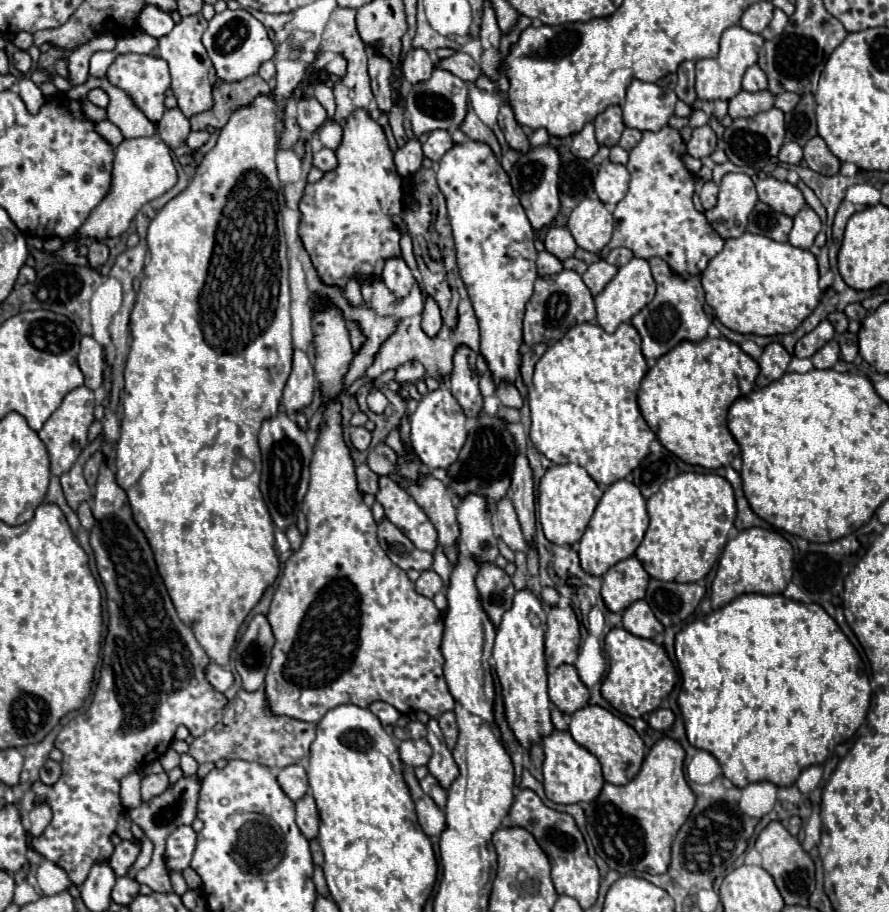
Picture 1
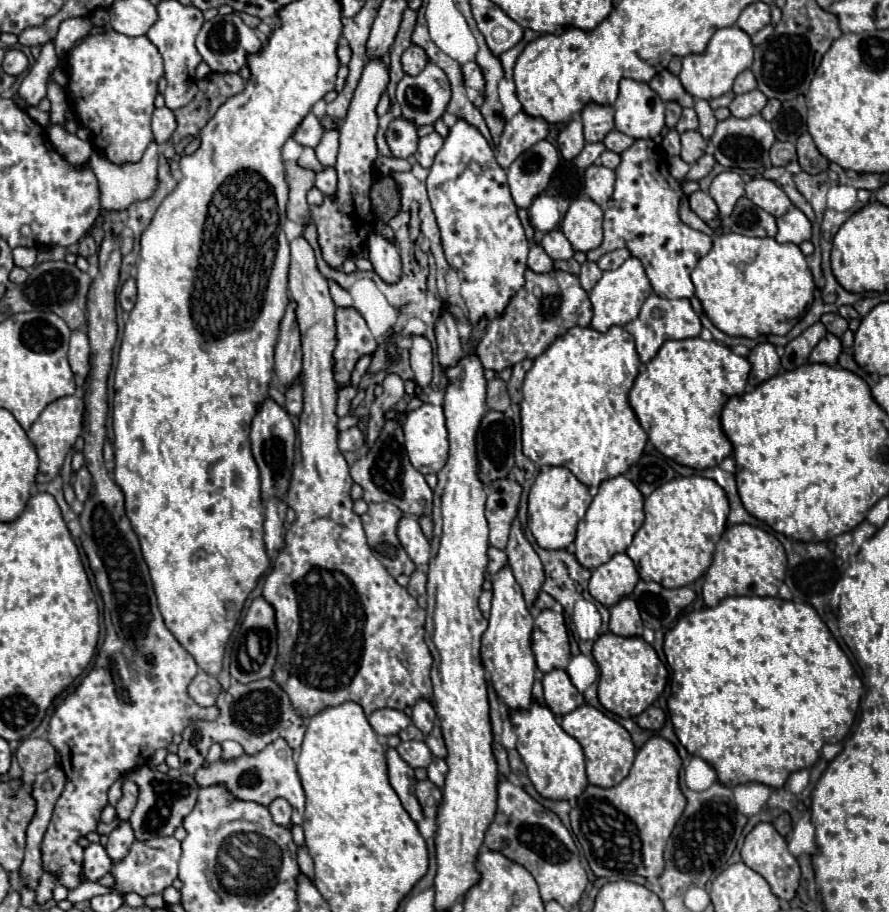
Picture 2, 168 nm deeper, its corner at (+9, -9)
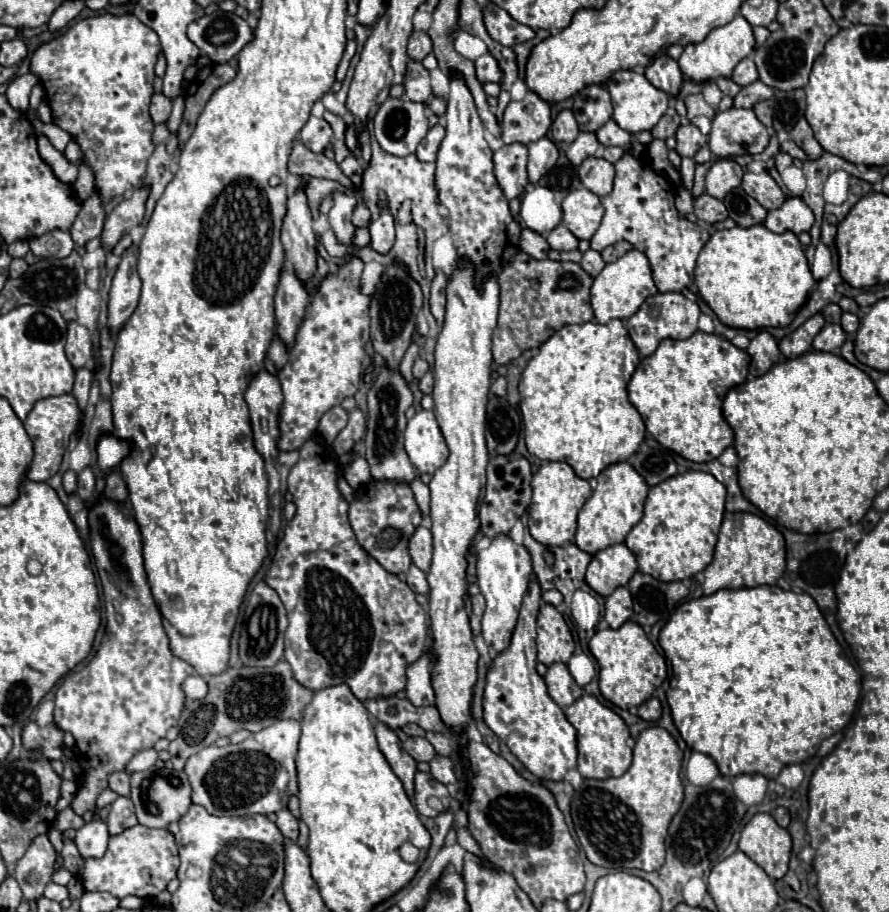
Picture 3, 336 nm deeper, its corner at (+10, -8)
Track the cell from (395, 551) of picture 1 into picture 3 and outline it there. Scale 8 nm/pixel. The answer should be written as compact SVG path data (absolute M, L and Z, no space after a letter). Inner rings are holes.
M368 482L356 492L356 500L350 504L350 524L358 538L358 544L374 558L382 568L386 568L390 574L406 572L412 564L408 554L408 538L418 528L422 514L418 510L418 504L412 496L410 486L406 484L380 484L380 482Z

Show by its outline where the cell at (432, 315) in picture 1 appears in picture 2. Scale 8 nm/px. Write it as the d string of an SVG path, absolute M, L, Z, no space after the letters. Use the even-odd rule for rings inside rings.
M411 337L413 345L411 345L411 369L415 373L415 381L419 387L427 387L431 383L433 377L433 353L431 353L431 345L425 337Z

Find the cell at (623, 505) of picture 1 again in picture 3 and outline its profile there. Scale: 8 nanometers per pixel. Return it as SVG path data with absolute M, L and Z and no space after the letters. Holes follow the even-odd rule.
M618 462L602 470L598 476L596 490L592 492L592 496L586 500L586 504L578 514L576 546L588 552L590 556L594 556L598 550L604 550L606 546L622 544L626 540L626 534L642 518L646 494L648 494L648 484L628 462Z

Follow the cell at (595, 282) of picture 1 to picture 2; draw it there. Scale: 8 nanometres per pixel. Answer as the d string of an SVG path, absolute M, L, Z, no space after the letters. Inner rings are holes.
M585 261L581 265L581 273L579 273L579 279L581 279L581 285L585 291L591 291L595 287L595 283L601 279L601 269L597 267L597 263L593 261Z

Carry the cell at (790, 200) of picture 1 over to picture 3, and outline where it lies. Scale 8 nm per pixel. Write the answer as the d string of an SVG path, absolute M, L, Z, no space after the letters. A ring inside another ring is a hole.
M746 172L742 180L742 190L752 198L756 198L756 202L760 202L766 210L776 210L786 200L784 192L768 172L760 172L760 174Z

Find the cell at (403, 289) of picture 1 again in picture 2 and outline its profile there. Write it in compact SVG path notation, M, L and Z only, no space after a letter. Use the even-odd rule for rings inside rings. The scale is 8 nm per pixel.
M373 231L367 239L367 251L369 251L369 261L373 263L373 269L381 275L381 279L387 283L395 283L401 271L401 259L395 241Z

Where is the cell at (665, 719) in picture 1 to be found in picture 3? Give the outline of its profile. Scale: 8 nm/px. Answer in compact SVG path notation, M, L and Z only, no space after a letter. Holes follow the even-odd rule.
M650 698L648 702L644 702L640 708L638 708L638 716L646 722L656 722L662 714L662 708L660 708L660 702L658 698Z

